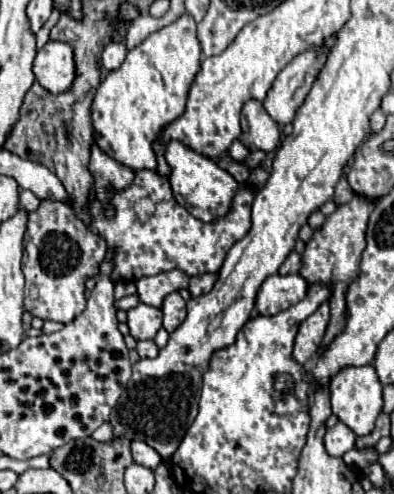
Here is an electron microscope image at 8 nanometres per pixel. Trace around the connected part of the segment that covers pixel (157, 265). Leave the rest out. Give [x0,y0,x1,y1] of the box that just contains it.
[89,169,253,281]

